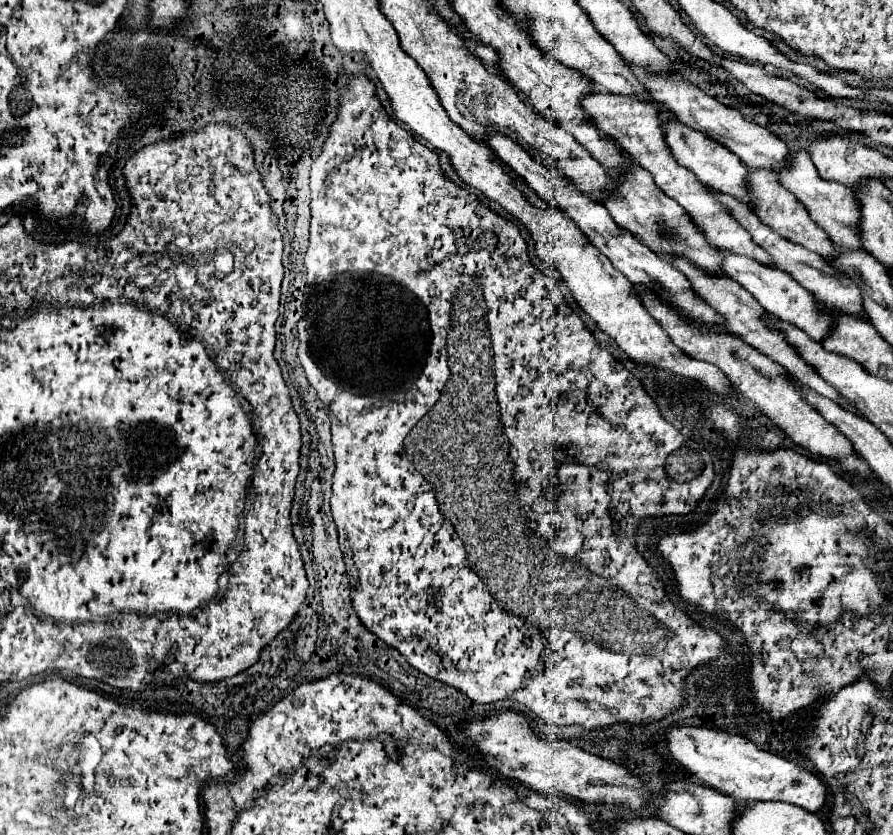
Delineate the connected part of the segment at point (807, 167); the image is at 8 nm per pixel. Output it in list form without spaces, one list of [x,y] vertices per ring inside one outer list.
[[[806,150],[790,152],[790,166],[782,170],[778,178],[782,180],[782,186],[786,186],[792,194],[796,194],[796,198],[800,198],[800,202],[804,202],[808,214],[830,234],[834,244],[846,246],[848,250],[866,250],[860,242],[860,232],[858,232],[858,222],[860,222],[858,198],[854,198],[854,192],[848,186],[818,178],[818,172],[814,170],[814,164]]]

